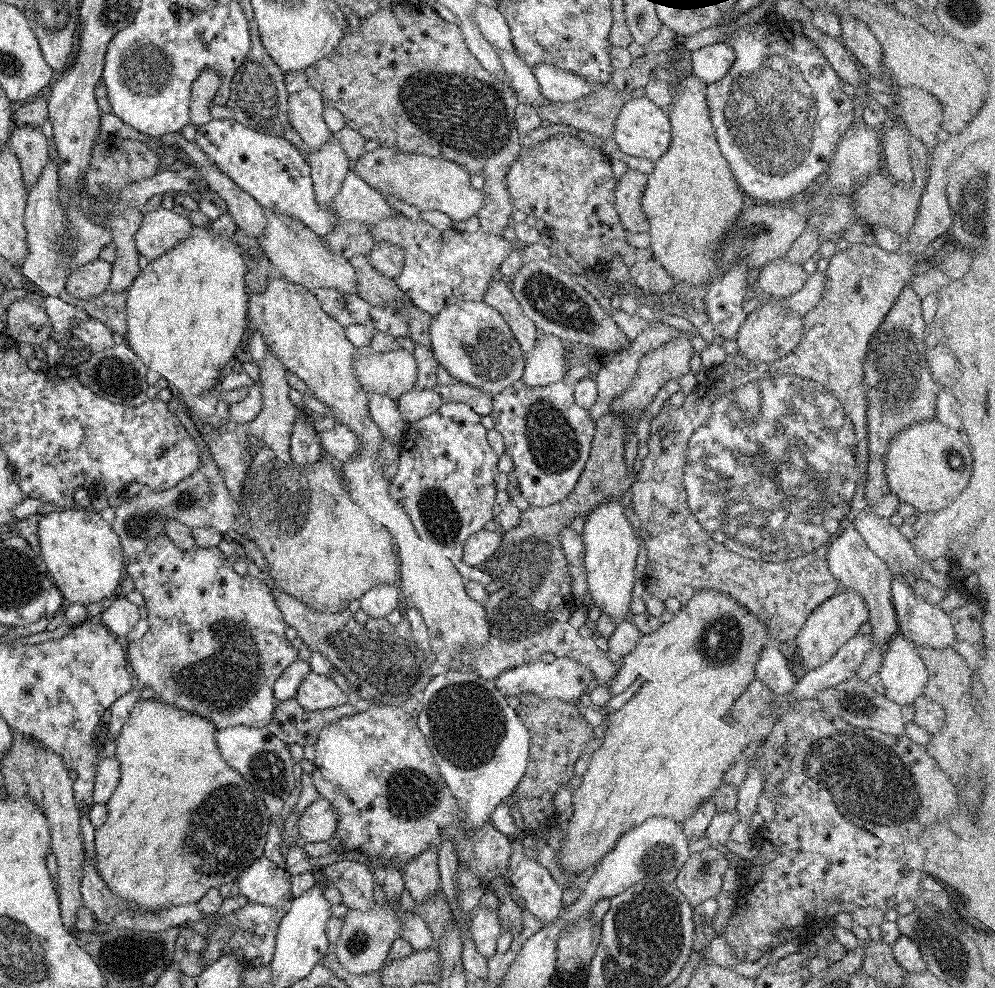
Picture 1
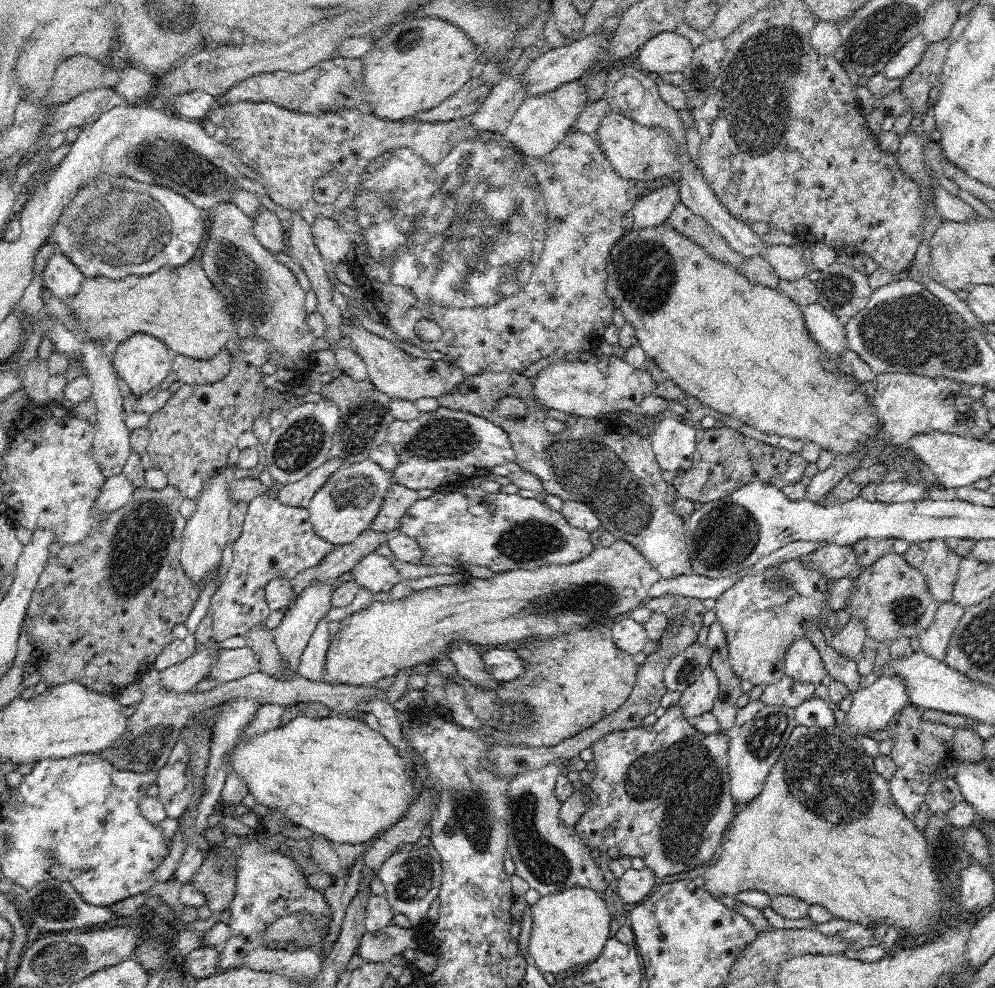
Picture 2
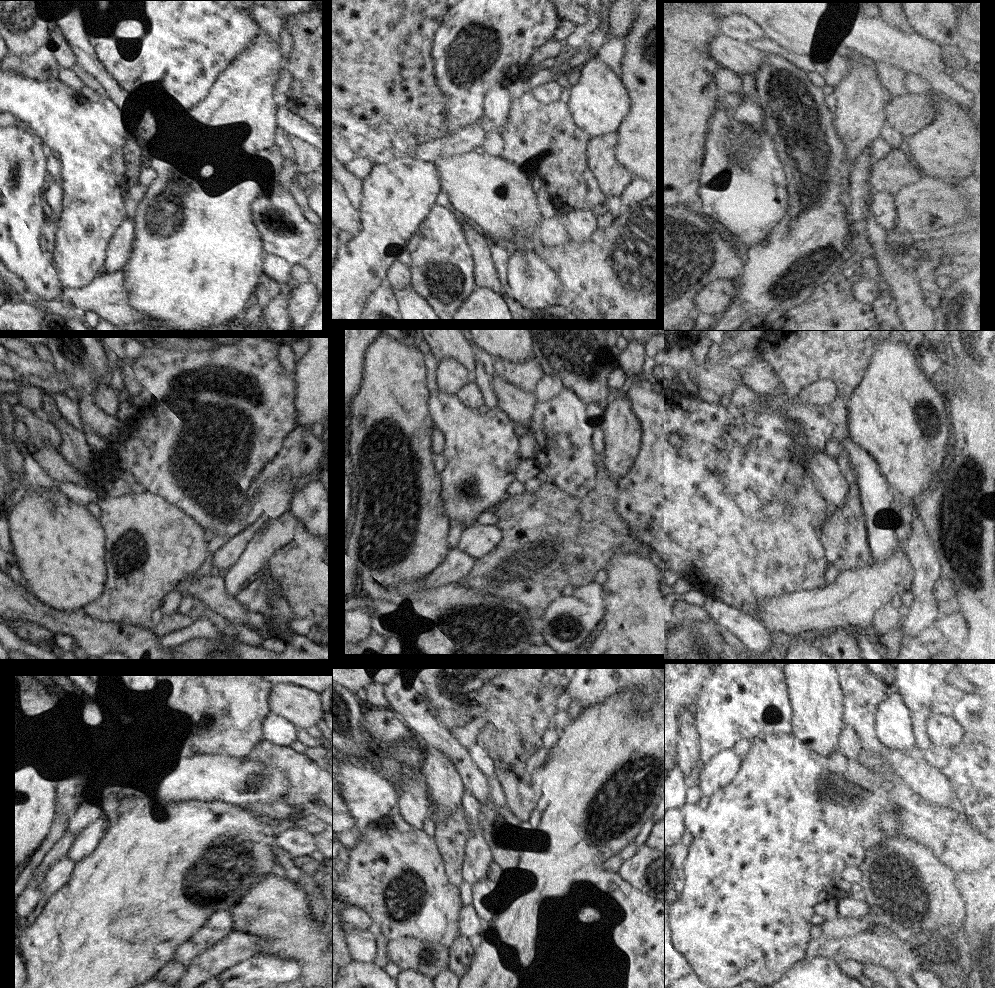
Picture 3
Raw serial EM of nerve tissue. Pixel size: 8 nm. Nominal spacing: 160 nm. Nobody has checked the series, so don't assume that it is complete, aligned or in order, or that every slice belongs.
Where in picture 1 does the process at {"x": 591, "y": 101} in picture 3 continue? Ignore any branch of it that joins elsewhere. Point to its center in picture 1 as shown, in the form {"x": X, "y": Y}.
{"x": 643, "y": 130}

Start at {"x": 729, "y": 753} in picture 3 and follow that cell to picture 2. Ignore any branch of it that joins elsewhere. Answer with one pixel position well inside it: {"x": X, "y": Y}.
{"x": 788, "y": 263}

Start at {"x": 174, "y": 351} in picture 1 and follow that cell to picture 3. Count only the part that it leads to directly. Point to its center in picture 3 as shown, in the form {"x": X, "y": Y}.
{"x": 197, "y": 248}

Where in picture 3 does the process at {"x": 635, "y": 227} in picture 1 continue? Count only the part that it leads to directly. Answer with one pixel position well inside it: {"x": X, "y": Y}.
{"x": 613, "y": 179}

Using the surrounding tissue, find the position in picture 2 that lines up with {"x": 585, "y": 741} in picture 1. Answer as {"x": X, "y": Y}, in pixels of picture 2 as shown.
{"x": 730, "y": 426}

